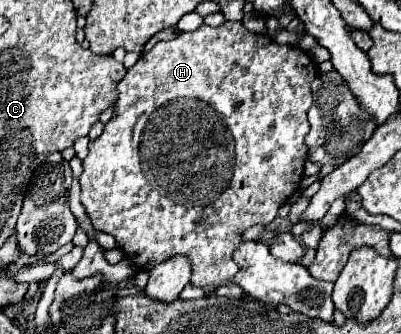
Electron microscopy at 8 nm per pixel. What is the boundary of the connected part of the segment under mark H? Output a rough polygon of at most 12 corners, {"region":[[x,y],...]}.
{"region":[[207,24],[121,78],[81,204],[207,292],[297,192],[317,64]]}

